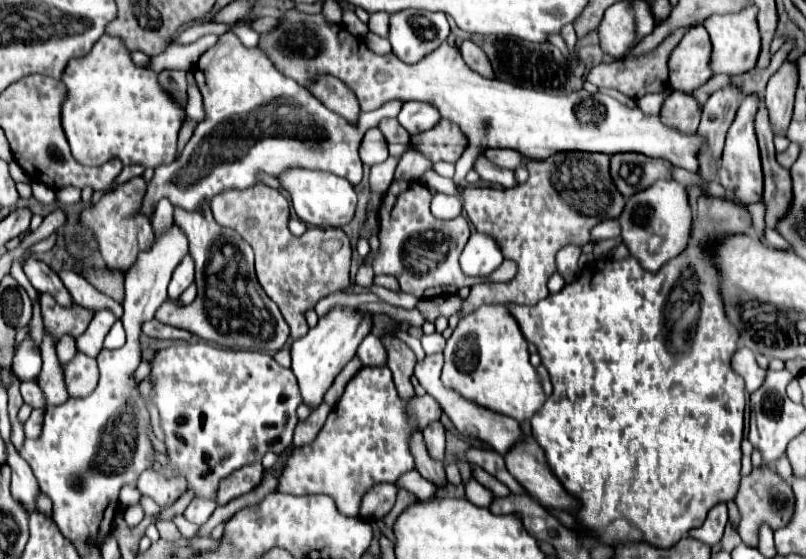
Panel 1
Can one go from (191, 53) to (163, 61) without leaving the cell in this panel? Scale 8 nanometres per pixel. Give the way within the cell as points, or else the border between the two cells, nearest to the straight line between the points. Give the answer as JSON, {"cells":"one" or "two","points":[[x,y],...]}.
{"cells":"one","points":[[177,56]]}

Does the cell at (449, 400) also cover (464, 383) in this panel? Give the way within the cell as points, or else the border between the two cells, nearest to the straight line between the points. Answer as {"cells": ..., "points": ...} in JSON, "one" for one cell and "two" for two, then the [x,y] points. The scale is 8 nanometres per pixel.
{"cells":"two","points":[[443,354],[445,363],[441,372],[441,380],[454,391],[461,393],[466,399],[475,401],[478,405],[490,408],[493,411]]}

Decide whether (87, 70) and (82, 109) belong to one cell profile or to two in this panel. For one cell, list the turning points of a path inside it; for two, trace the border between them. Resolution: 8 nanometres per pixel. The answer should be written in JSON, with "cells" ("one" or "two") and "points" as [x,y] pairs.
{"cells":"one","points":[[96,92]]}

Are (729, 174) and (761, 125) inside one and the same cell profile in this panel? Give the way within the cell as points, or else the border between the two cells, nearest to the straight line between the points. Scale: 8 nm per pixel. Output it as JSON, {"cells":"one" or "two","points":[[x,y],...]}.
{"cells":"two","points":[[760,96],[759,107],[754,117],[754,129],[763,167],[764,194],[762,200]]}

